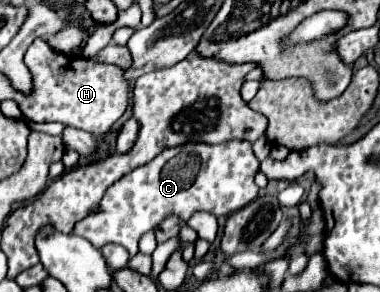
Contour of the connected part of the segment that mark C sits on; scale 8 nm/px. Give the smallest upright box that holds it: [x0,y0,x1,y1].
[74,139,260,257]

